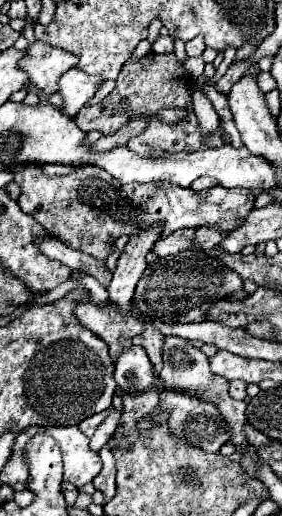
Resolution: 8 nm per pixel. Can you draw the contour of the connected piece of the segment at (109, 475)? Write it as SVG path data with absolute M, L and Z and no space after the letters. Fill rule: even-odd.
M103 446L99 450L99 456L103 460L103 470L99 472L99 476L95 478L93 484L97 490L101 490L105 494L107 500L111 500L115 496L115 456L109 446Z

